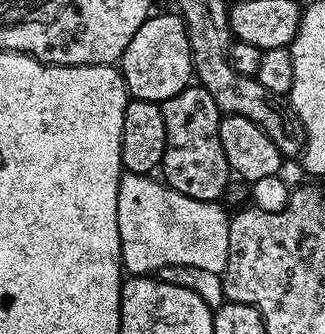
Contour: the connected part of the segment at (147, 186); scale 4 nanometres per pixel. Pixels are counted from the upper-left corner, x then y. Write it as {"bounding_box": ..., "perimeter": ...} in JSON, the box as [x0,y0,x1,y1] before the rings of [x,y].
{"bounding_box":[118,172,229,275],"perimeter":[[[121,172],[120,186],[118,187],[118,235],[120,236],[120,263],[123,272],[128,275],[156,275],[161,271],[199,271],[202,273],[223,274],[228,262],[228,223],[229,214],[224,214],[223,204],[215,201],[199,201],[190,199],[178,191],[174,191],[163,180],[143,173]]]}

